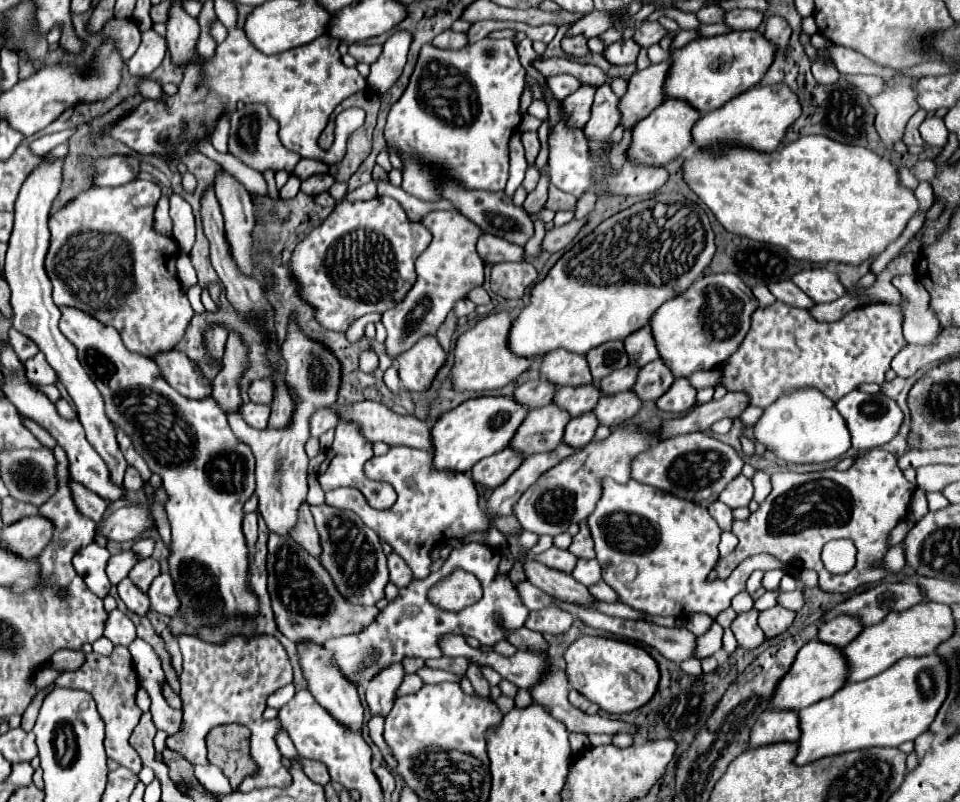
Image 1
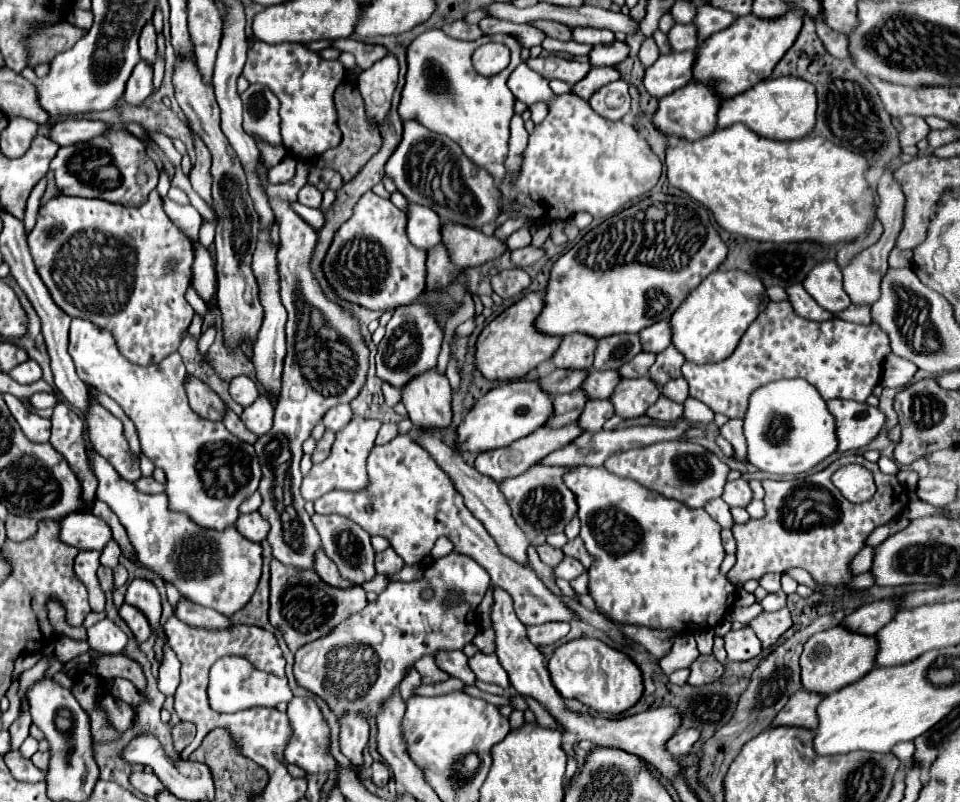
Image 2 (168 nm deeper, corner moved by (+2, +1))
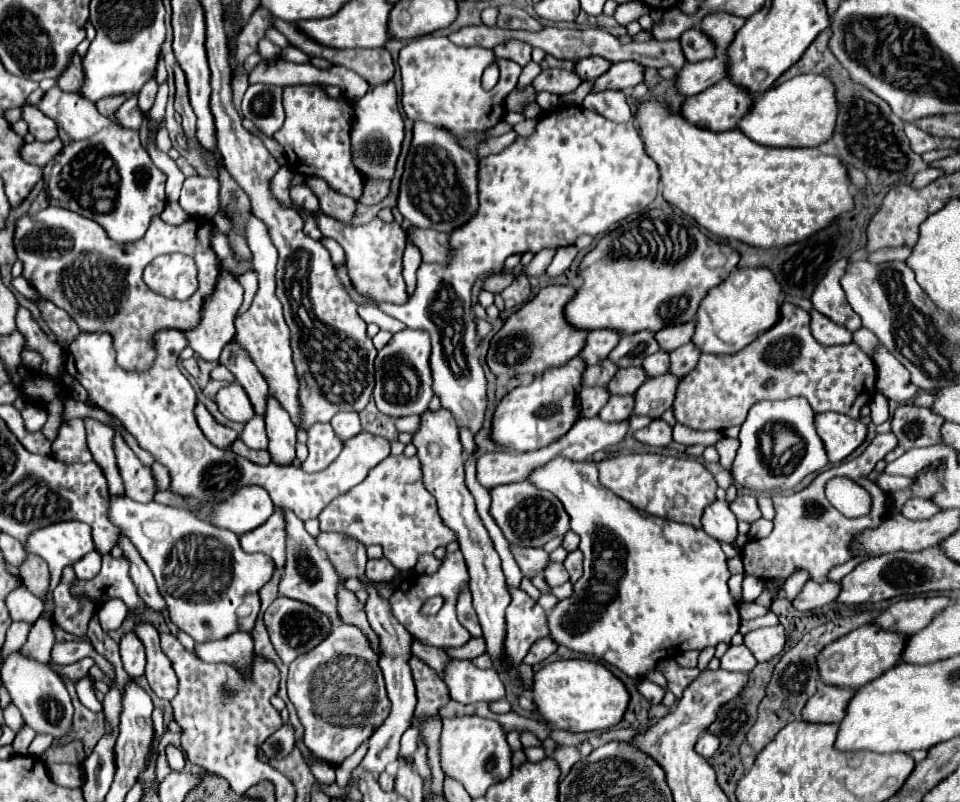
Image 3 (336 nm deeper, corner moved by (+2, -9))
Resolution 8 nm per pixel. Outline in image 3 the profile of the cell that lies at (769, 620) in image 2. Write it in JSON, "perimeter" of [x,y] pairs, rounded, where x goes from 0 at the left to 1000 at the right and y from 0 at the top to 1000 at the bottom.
{"perimeter":[[[814,778],[805,783],[791,783],[776,791],[776,805],[784,813],[789,825],[799,825],[818,808],[818,783]]]}

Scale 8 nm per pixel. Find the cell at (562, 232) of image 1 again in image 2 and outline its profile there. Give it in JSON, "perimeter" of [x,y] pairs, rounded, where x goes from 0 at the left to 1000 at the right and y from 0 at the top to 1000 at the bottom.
{"perimeter":[[[547,307],[545,312],[534,312],[532,314],[532,327],[539,334],[549,334],[549,332],[557,329],[564,319],[566,319],[566,312],[555,309],[555,307]]]}

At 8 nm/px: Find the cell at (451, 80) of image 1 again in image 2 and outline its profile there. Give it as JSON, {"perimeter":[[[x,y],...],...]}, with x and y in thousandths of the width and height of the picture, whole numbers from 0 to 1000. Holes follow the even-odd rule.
{"perimeter":[[[457,35],[436,42],[424,57],[424,102],[416,130],[418,147],[432,147],[443,155],[443,160],[468,170],[482,185],[484,195],[497,202],[497,207],[507,209],[514,222],[522,224],[526,219],[530,152],[536,130],[536,120],[528,110],[528,97],[543,80],[541,67],[543,57],[539,50],[526,42],[503,45],[493,52],[470,47]],[[507,52],[522,52],[532,62],[532,80],[511,97],[499,95],[491,80],[491,67]]]}

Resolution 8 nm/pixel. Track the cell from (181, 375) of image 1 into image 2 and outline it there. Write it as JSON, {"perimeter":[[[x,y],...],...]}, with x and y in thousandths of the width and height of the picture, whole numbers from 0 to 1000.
{"perimeter":[[[197,469],[197,474],[193,474],[193,479],[195,479],[197,504],[203,516],[207,516],[214,524],[232,524],[232,519],[236,514],[234,504],[214,476]]]}

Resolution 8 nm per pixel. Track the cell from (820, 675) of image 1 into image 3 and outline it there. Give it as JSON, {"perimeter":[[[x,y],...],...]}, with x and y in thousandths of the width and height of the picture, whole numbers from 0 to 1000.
{"perimeter":[[[909,778],[897,781],[876,793],[872,800],[866,800],[864,805],[859,805],[859,810],[855,810],[855,815],[851,818],[851,835],[855,840],[855,850],[868,853],[874,858],[893,860],[905,853],[907,848],[911,848],[914,843],[918,843],[920,838],[924,838],[926,833],[930,833],[939,820],[941,805],[943,805],[941,791],[922,788]]]}

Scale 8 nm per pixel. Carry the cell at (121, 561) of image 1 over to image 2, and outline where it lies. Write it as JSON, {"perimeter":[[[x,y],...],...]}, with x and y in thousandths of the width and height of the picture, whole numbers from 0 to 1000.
{"perimeter":[[[105,706],[105,708],[103,708],[103,713],[101,713],[101,721],[103,721],[103,728],[105,728],[107,738],[118,736],[118,711],[116,711],[116,708]]]}

